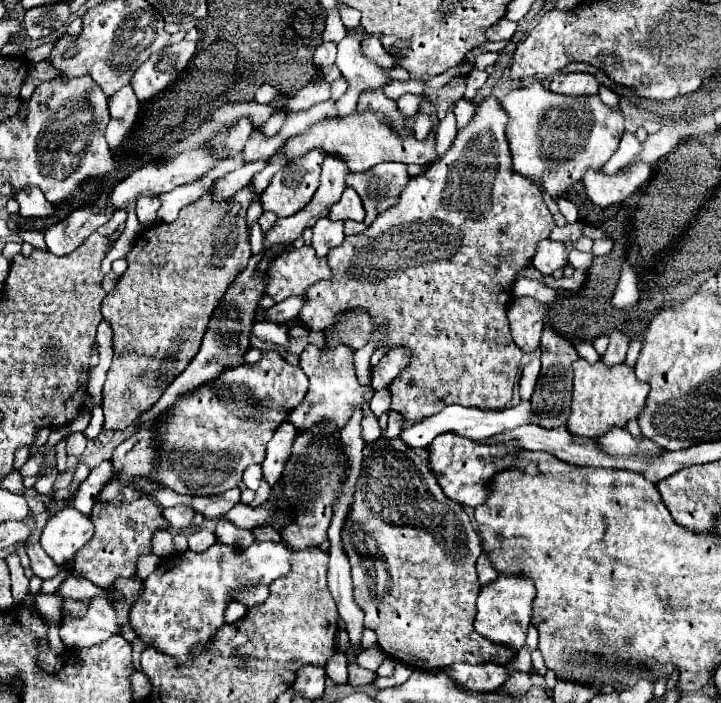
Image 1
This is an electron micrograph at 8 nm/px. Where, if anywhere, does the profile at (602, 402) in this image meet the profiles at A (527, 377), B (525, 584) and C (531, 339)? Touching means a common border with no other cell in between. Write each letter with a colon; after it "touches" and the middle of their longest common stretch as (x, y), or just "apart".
A: apart
B: apart
C: apart

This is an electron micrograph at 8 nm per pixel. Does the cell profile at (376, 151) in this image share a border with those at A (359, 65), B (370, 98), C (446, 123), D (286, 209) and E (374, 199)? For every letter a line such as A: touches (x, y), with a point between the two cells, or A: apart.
A: touches (346, 114)
B: touches (387, 119)
C: touches (436, 142)
D: touches (309, 151)
E: touches (378, 163)

